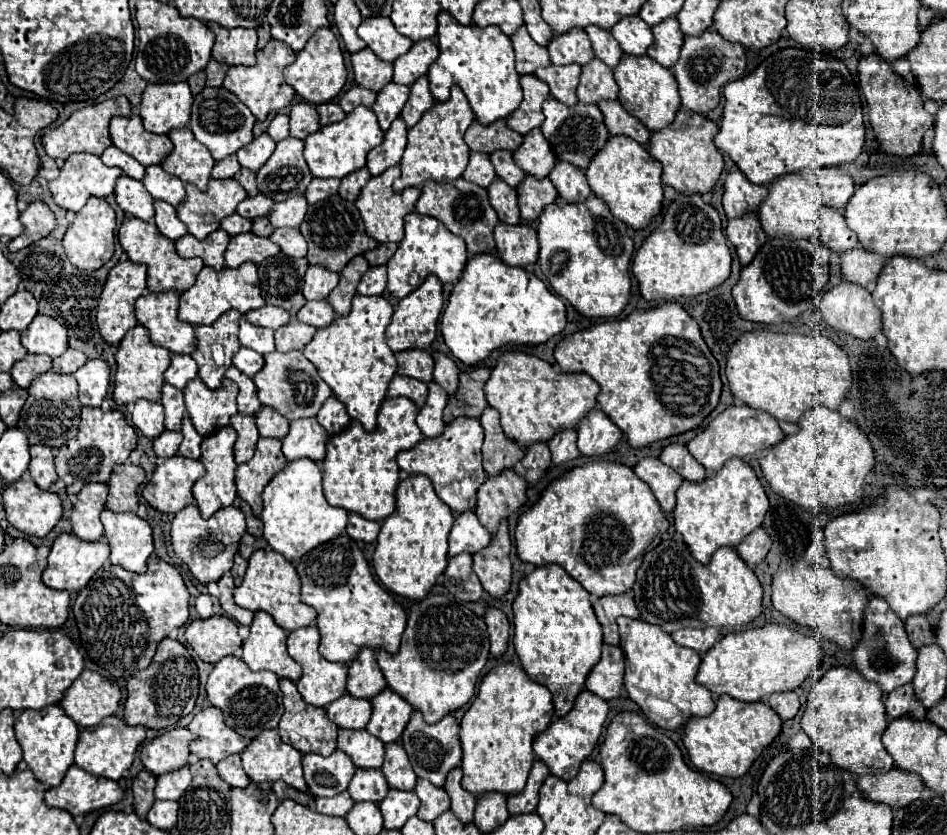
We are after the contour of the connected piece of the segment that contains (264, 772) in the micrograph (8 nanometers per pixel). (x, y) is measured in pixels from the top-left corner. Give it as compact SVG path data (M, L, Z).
M276 729L262 731L242 753L242 767L254 783L284 781L290 787L308 793L302 773L302 753L282 743Z

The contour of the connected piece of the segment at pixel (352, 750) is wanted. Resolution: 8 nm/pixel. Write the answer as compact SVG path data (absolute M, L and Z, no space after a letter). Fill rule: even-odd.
M366 729L362 731L346 731L338 733L338 749L344 751L358 769L380 769L384 761L384 743L370 735Z

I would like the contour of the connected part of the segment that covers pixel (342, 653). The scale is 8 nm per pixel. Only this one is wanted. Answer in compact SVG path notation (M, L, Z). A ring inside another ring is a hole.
M340 535L306 553L296 563L296 571L302 581L302 603L314 607L318 613L316 625L322 637L320 653L328 661L350 665L364 647L384 649L392 655L398 653L400 637L406 627L406 613L374 579L368 561L348 535Z

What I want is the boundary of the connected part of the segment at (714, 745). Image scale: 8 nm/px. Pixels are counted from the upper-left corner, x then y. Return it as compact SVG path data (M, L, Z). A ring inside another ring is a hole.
M722 695L714 713L708 717L694 717L684 729L684 747L688 749L692 765L702 773L718 777L742 777L748 773L760 753L780 735L780 717L764 703L742 703Z

